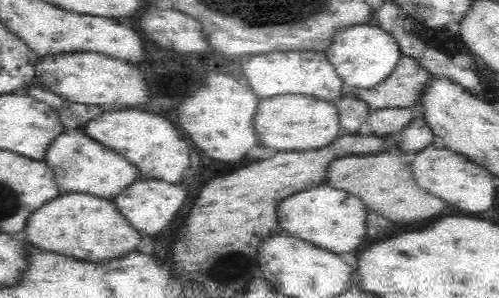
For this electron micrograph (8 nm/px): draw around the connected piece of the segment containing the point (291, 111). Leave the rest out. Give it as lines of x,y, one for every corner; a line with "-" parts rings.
285,94
259,100
252,120
257,144
278,151
323,148
342,133
335,105
304,94

